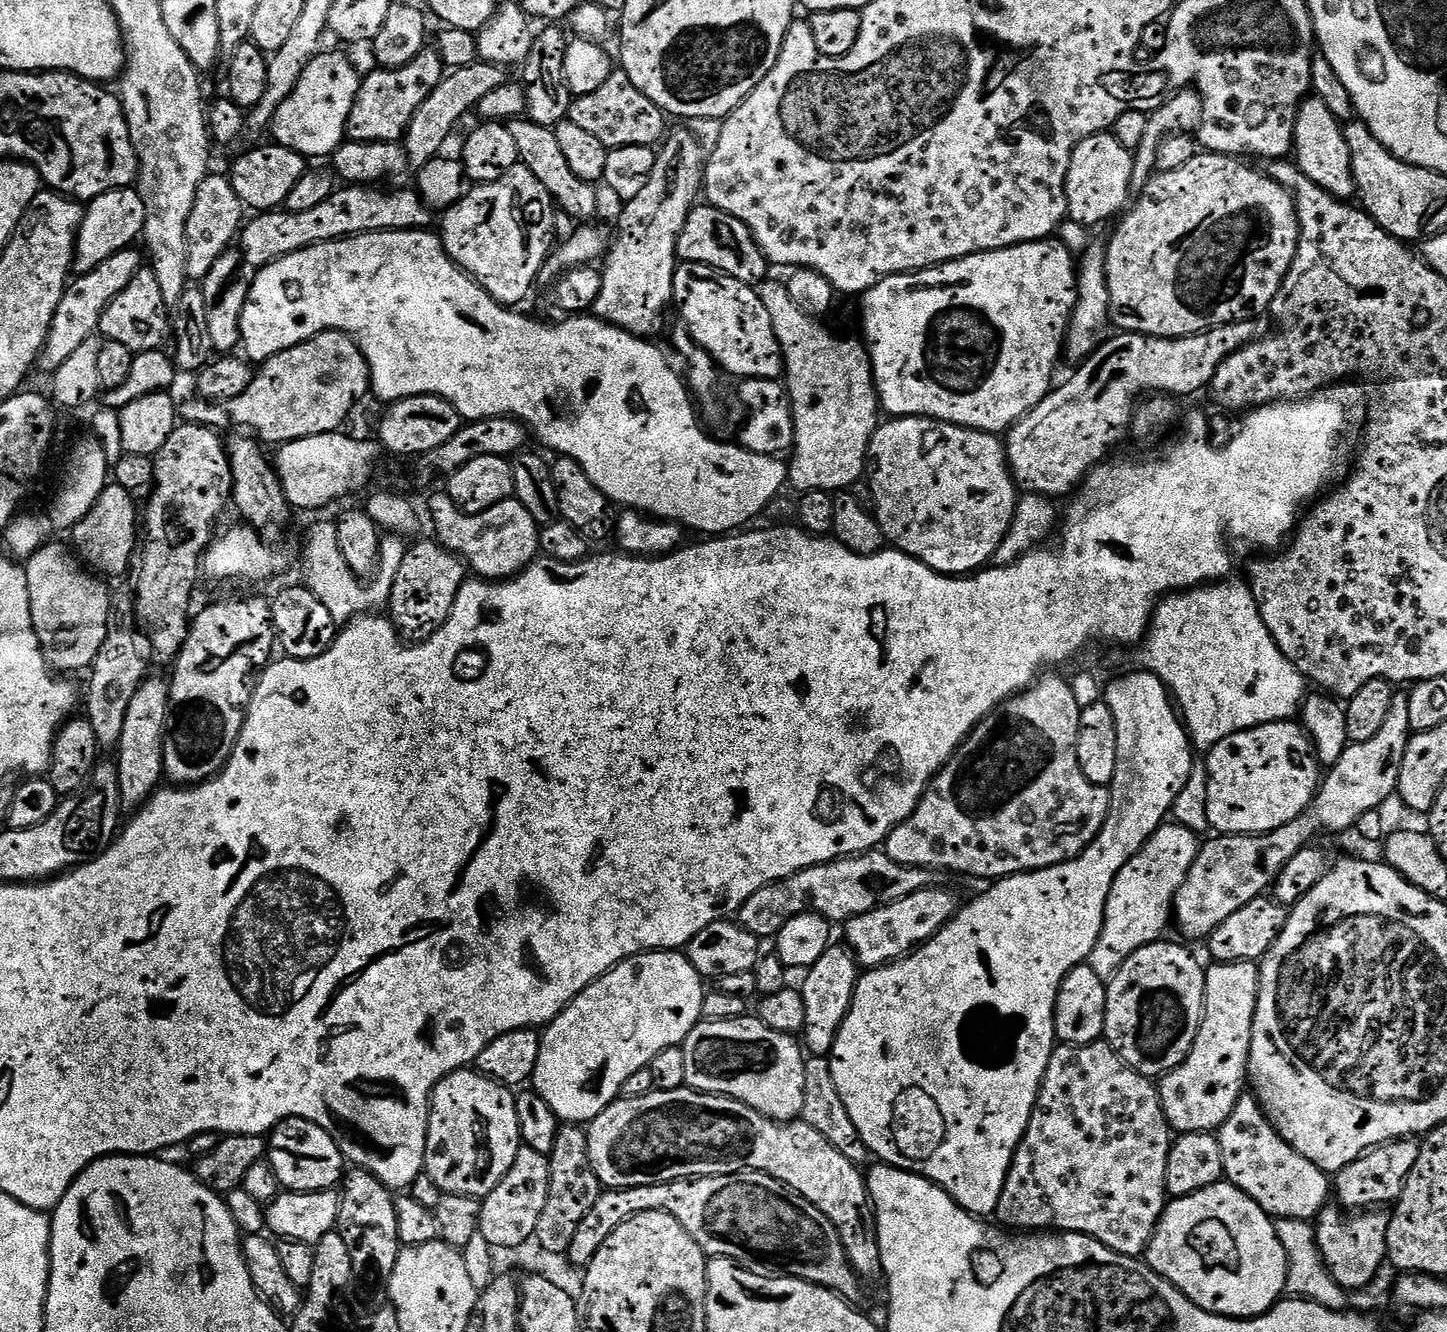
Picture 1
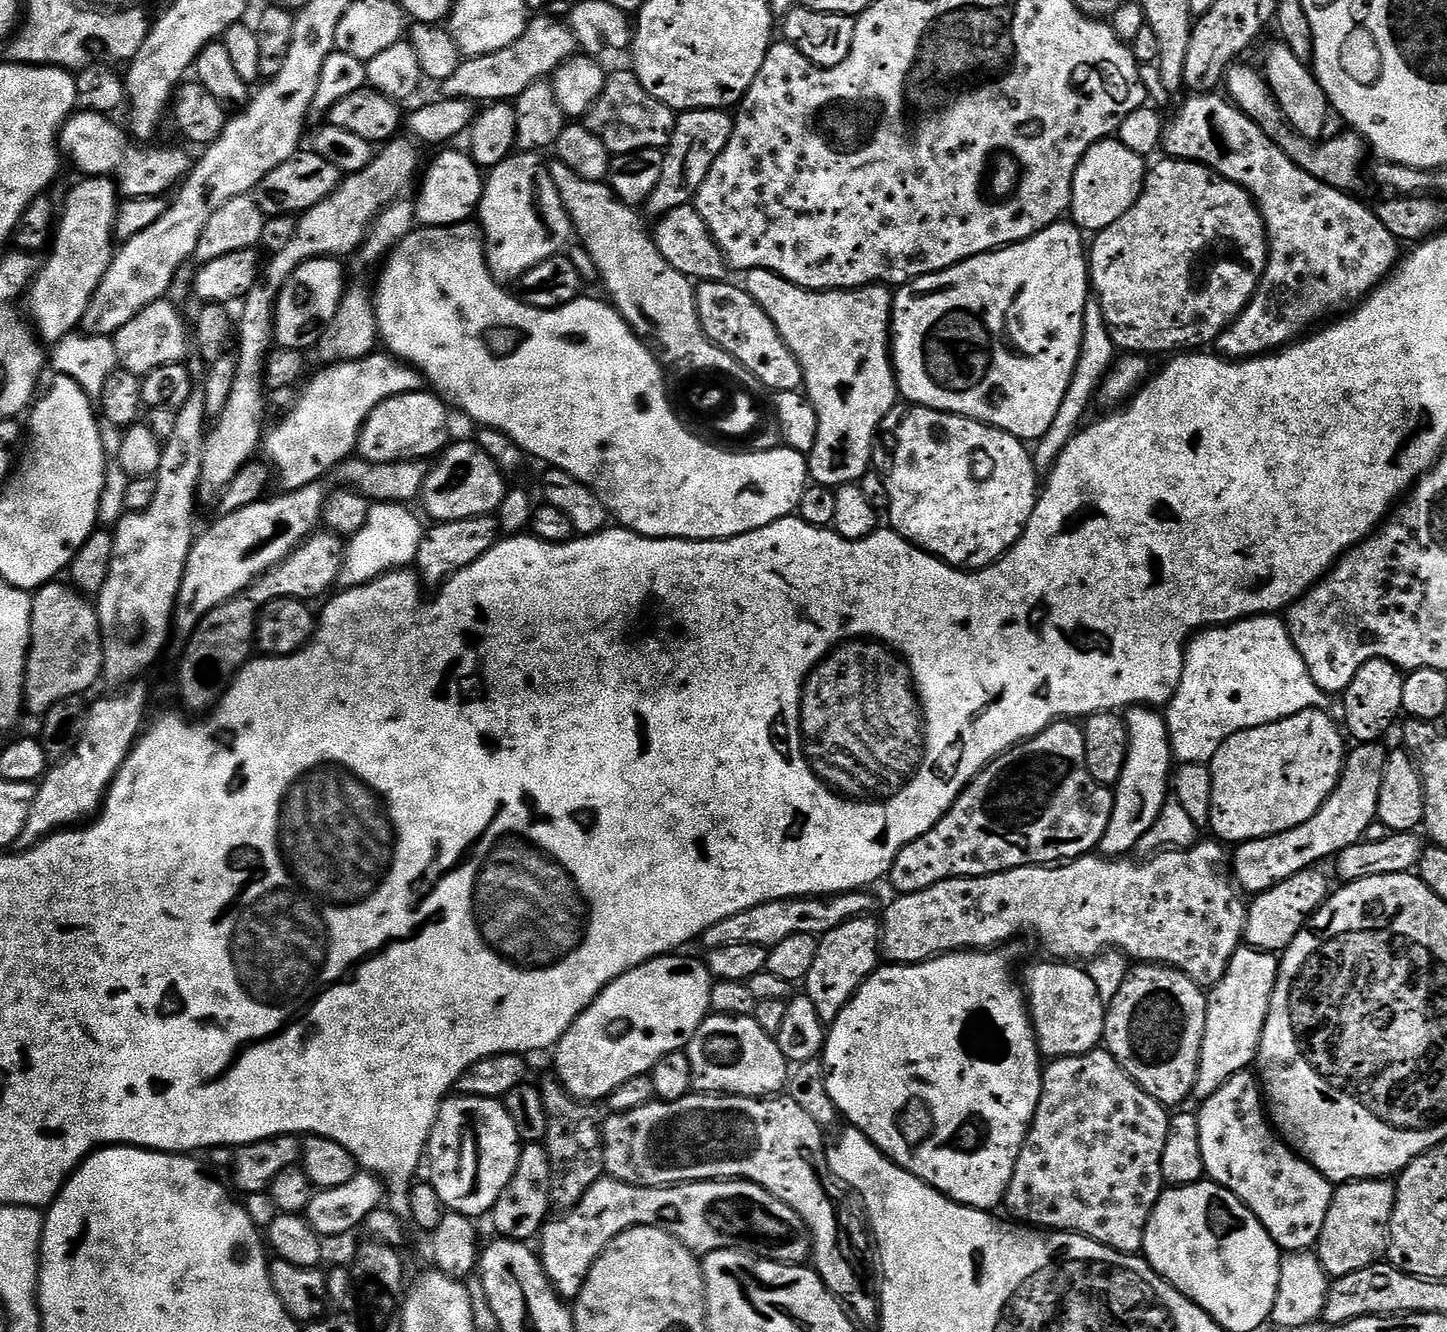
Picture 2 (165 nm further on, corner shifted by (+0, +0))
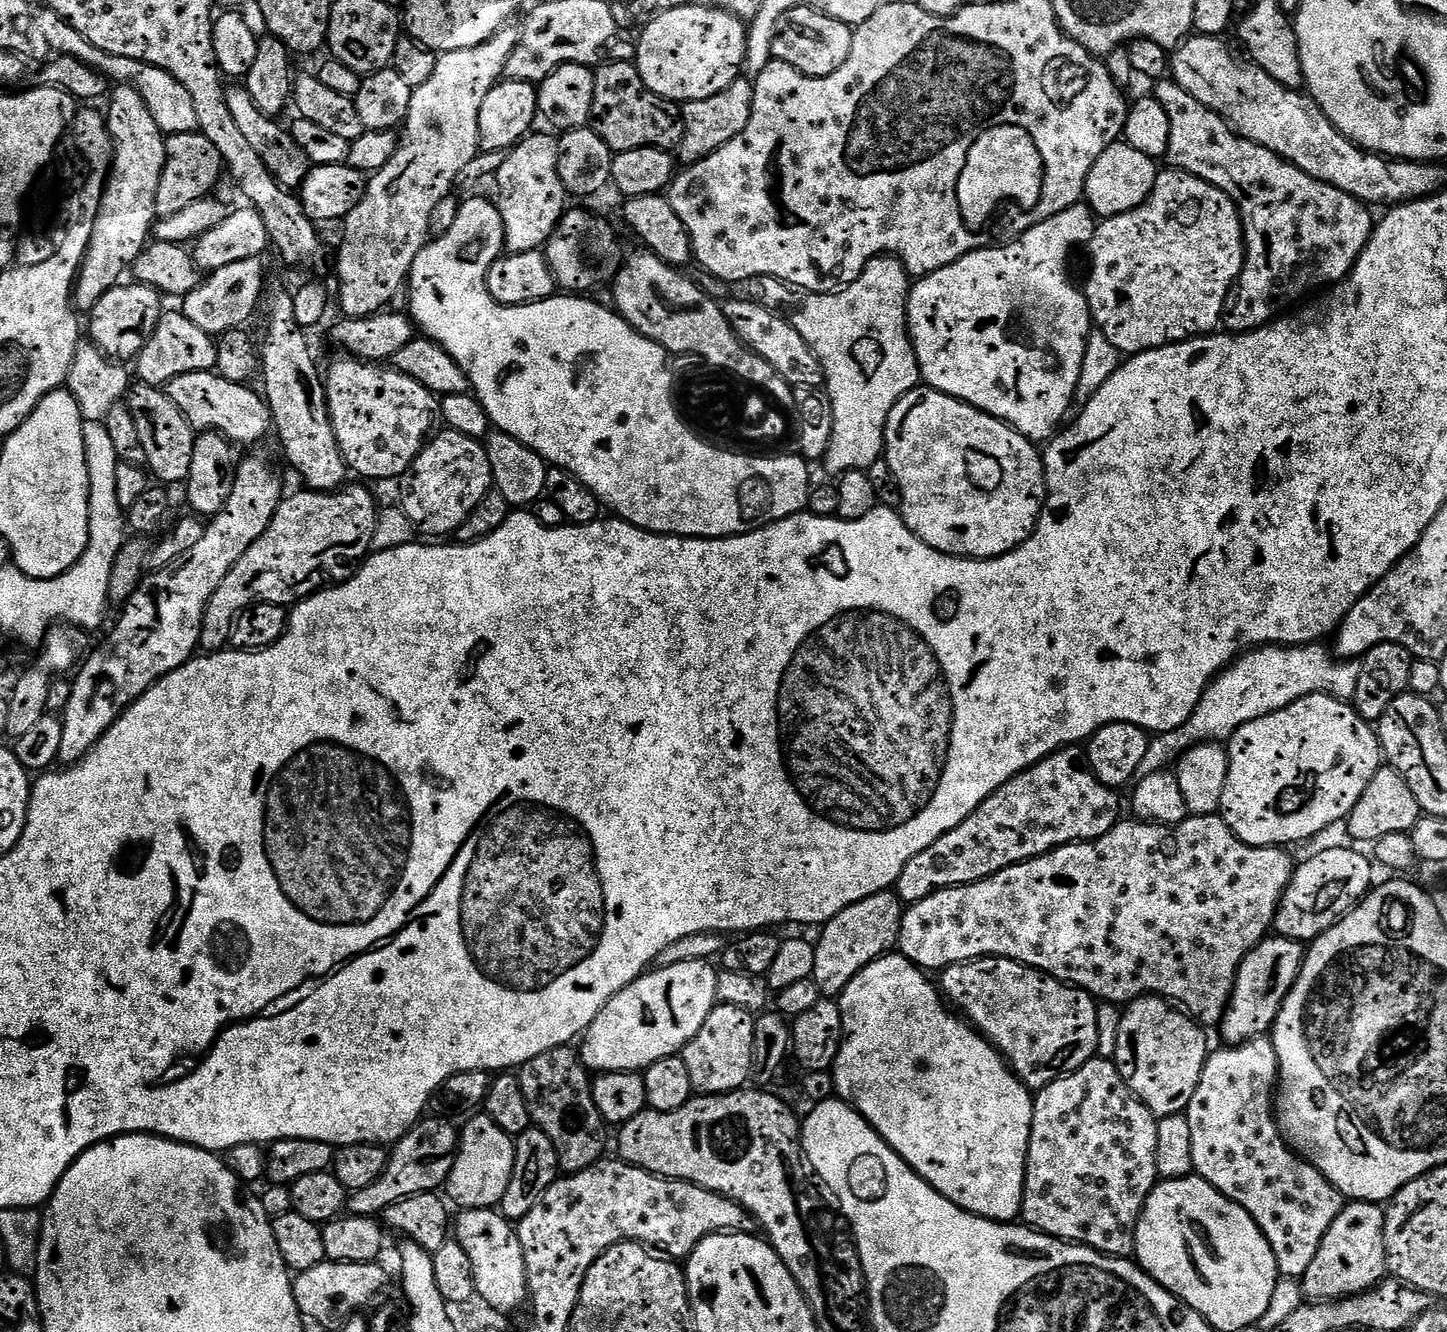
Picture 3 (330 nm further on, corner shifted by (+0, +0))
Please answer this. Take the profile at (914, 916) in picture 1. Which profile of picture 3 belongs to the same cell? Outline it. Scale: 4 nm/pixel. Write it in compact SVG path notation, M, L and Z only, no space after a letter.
M1219 814L1189 815L1181 824L1171 826L1124 818L1101 840L1055 848L1044 856L1037 856L1035 860L1024 860L1021 864L1010 866L985 880L973 884L959 884L957 888L943 888L930 894L930 898L922 898L922 902L907 905L900 927L898 952L921 970L929 970L928 968L943 970L955 964L964 964L968 960L1001 956L1025 964L1027 968L1038 968L1047 976L1053 976L1055 980L1071 984L1074 988L1081 988L1084 992L1089 992L1093 998L1099 998L1109 1004L1127 1006L1139 996L1163 996L1165 1000L1179 1005L1197 1024L1216 1026L1223 1020L1228 1004L1232 1001L1234 982L1241 962L1273 931L1280 899L1284 897L1284 891L1292 881L1294 871L1294 860L1284 852L1287 851L1280 846L1255 848L1242 842L1230 830L1230 826L1226 826L1224 817Z

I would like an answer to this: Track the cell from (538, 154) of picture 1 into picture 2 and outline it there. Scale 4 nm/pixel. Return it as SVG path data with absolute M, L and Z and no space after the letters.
M551 161L548 173L562 199L563 208L571 218L573 231L577 239L581 240L579 240L581 247L596 264L600 275L599 283L604 284L605 290L608 291L607 299L620 313L620 317L632 327L632 331L645 342L651 342L653 345L664 344L664 348L668 348L668 356L672 356L672 366L680 360L692 360L692 364L704 364L704 368L712 364L712 368L728 368L728 372L740 372L741 367L737 360L704 333L696 305L696 288L693 281L678 270L674 270L674 266L670 266L670 262L662 258L655 239L649 233L648 236L644 233L644 228L635 213L637 211L631 205L622 203L605 181L596 183L584 180L560 161Z

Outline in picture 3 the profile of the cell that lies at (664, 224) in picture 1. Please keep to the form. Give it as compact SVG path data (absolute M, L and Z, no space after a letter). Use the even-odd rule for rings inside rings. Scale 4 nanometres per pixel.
M747 78L735 80L726 90L714 94L710 98L689 100L683 105L682 119L684 133L678 145L678 160L681 165L696 164L702 158L714 154L730 138L742 134L746 130L746 122L750 122L750 110L754 102L753 81ZM680 152L680 156L679 156Z

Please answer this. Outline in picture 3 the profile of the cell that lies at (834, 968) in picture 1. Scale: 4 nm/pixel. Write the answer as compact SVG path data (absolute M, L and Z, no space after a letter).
M895 891L870 894L862 902L846 906L846 910L830 918L819 929L820 940L815 941L813 982L818 986L821 997L836 998L844 987L870 962L887 956L900 943L900 927L904 917L905 905Z

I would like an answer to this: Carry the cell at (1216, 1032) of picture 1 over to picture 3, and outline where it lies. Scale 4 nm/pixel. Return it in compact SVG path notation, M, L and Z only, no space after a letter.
M1272 934L1265 938L1253 952L1241 962L1234 982L1232 1001L1218 1031L1224 1035L1223 1043L1228 1046L1247 1044L1250 1040L1271 1033L1284 999L1290 994L1294 982L1304 965L1306 948L1301 941L1287 940L1285 936Z

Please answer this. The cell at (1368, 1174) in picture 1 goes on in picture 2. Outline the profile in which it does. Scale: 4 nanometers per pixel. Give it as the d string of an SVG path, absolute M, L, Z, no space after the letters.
M1391 1179L1352 1180L1348 1184L1339 1185L1332 1193L1330 1210L1326 1210L1326 1222L1322 1222L1322 1234L1317 1238L1314 1251L1329 1277L1335 1278L1354 1274L1354 1270L1362 1270L1371 1264L1381 1263L1388 1254L1388 1231L1394 1214L1396 1186Z

